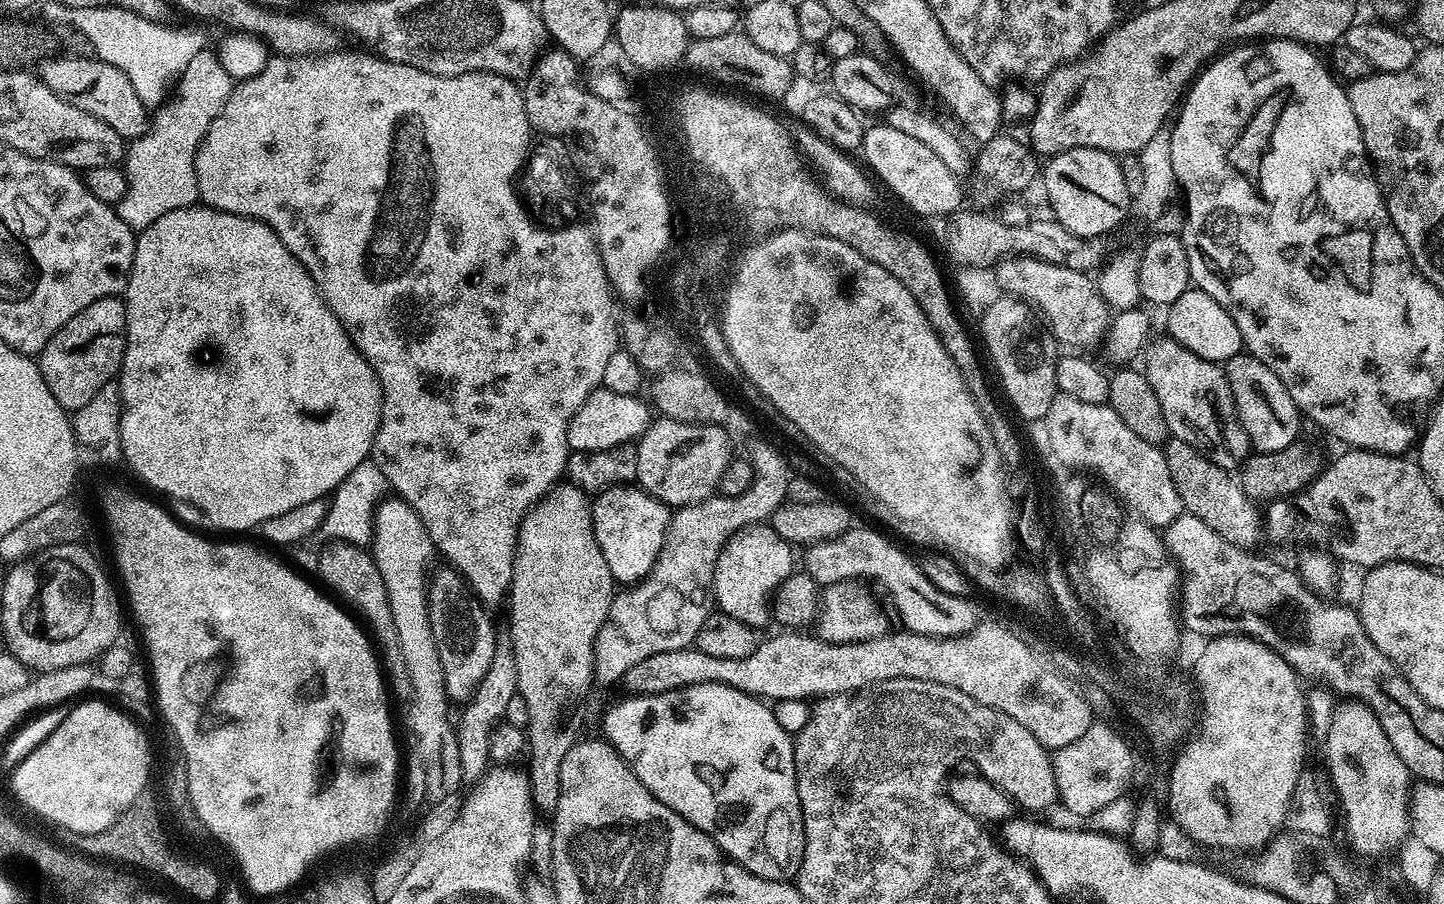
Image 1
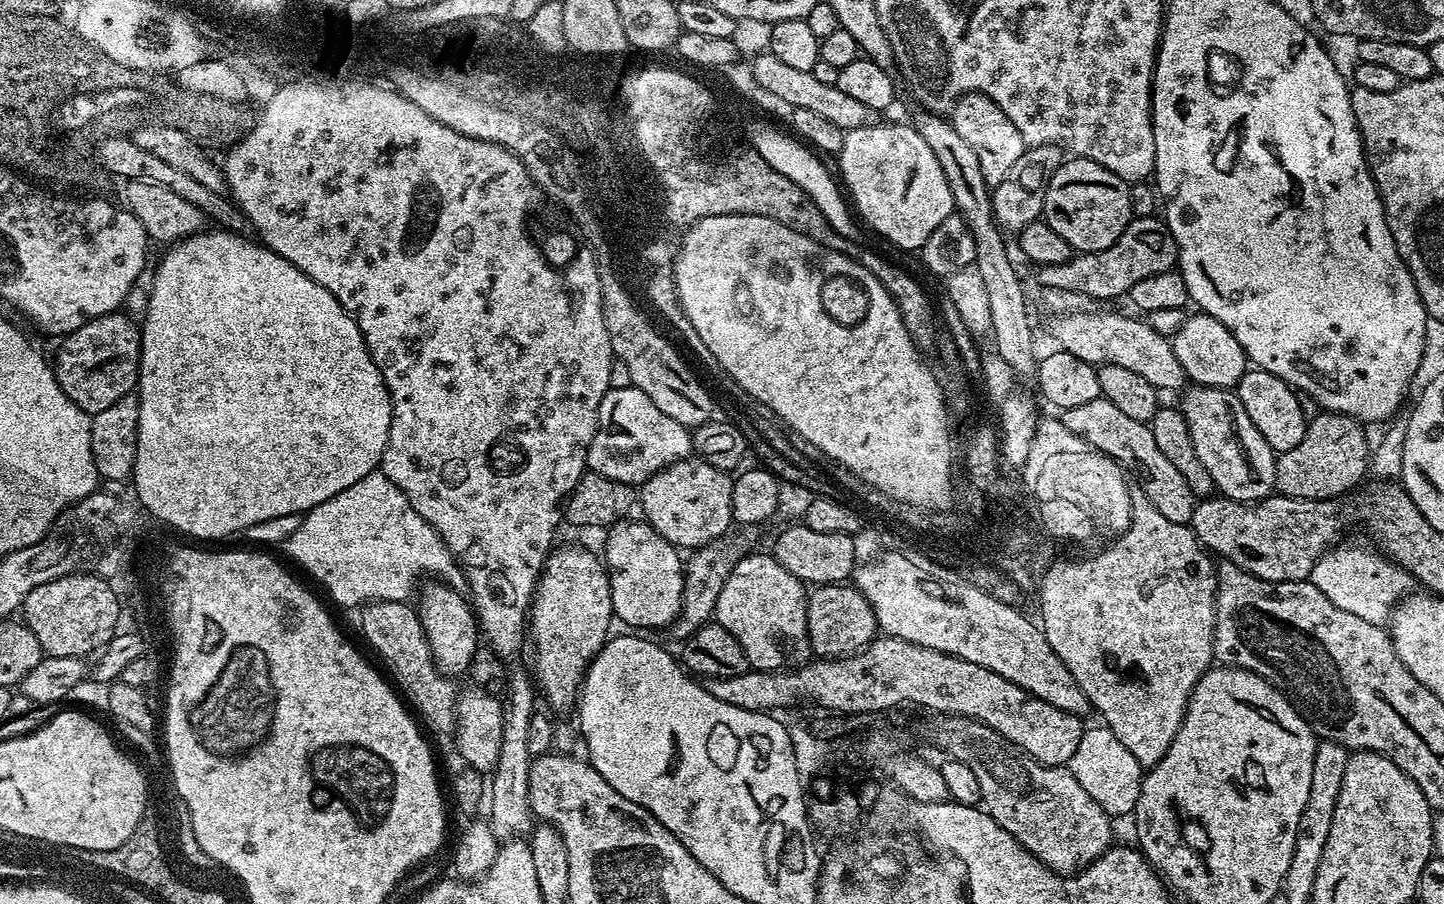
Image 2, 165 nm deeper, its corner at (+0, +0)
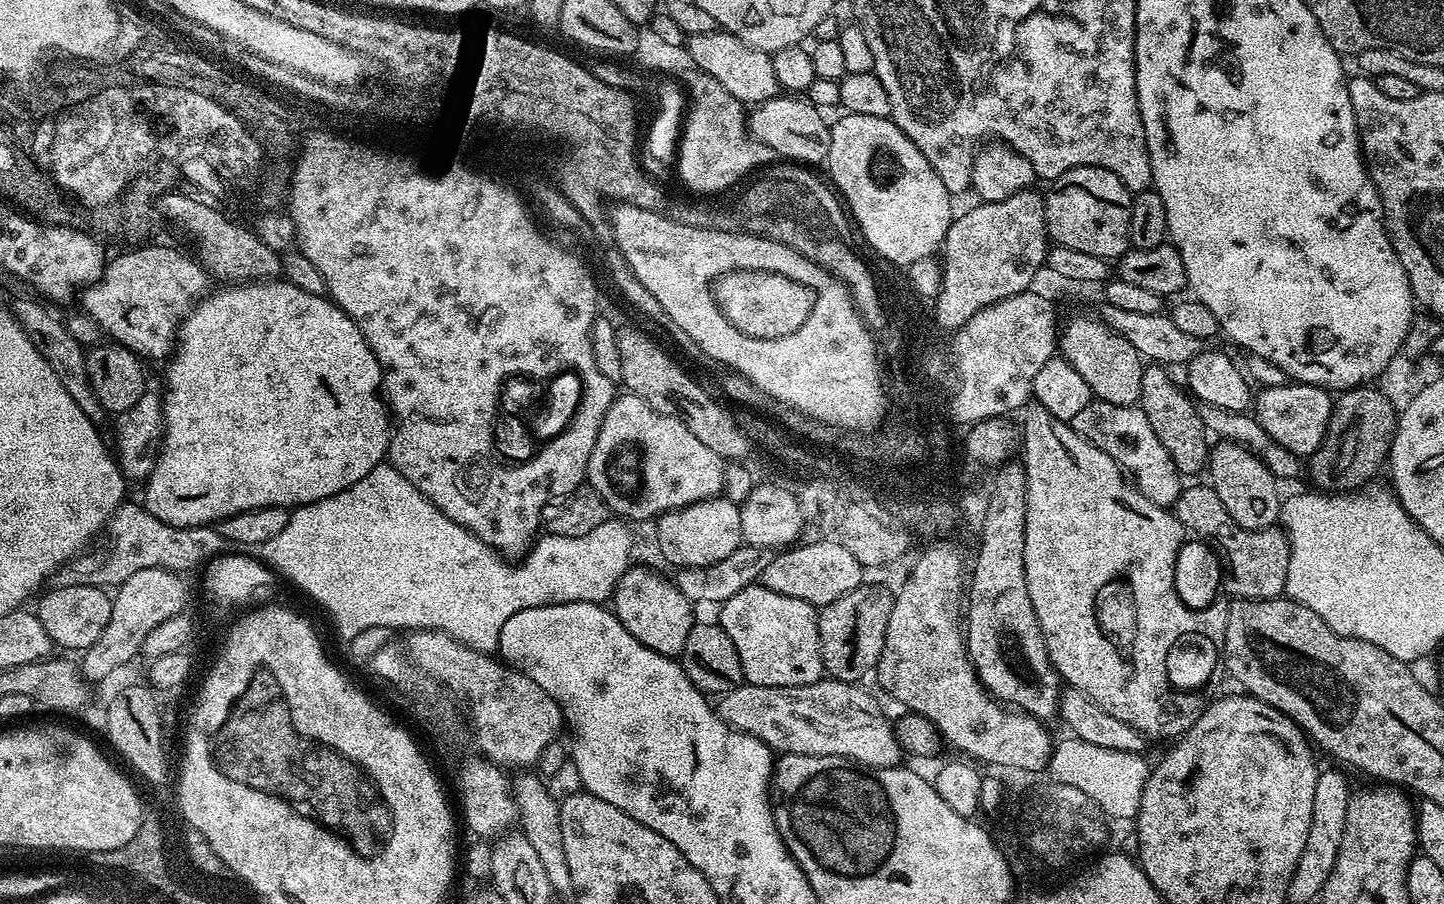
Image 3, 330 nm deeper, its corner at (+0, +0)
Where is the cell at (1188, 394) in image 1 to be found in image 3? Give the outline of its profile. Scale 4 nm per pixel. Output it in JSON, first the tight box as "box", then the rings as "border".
{"box":[1206,442,1281,530],"border":[[[1220,442],[1211,449],[1206,465],[1207,475],[1212,475],[1210,487],[1222,498],[1222,506],[1226,506],[1226,514],[1246,530],[1262,530],[1273,527],[1280,519],[1281,485],[1276,475],[1264,465],[1250,450],[1240,444]]]}

